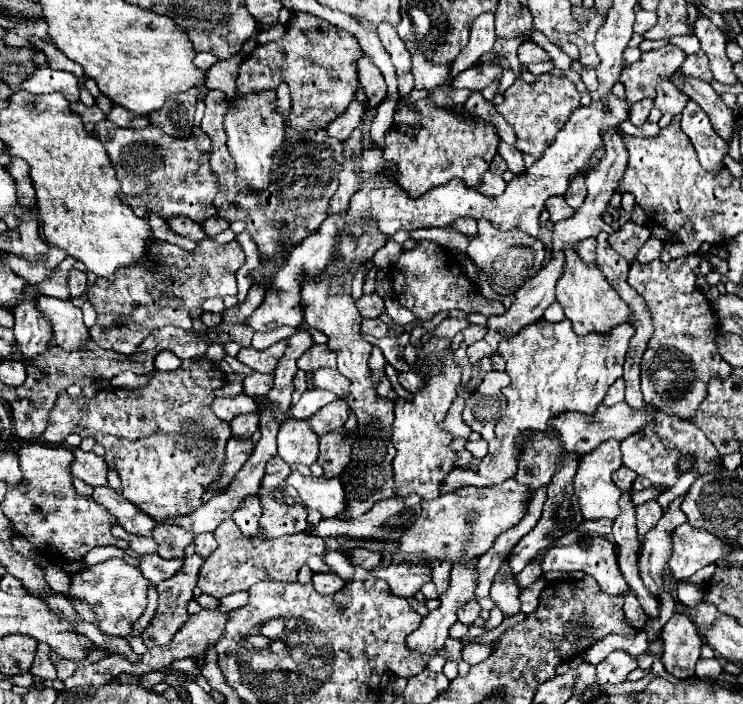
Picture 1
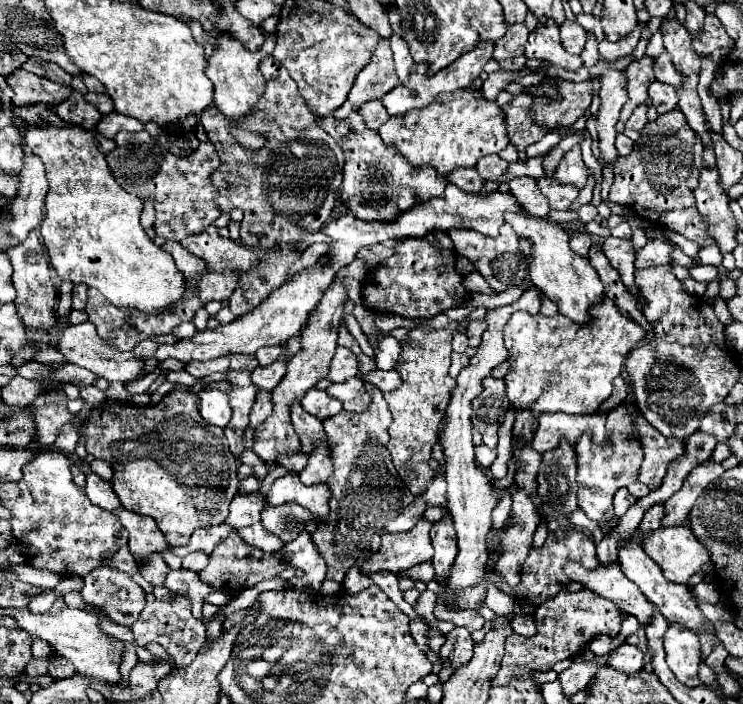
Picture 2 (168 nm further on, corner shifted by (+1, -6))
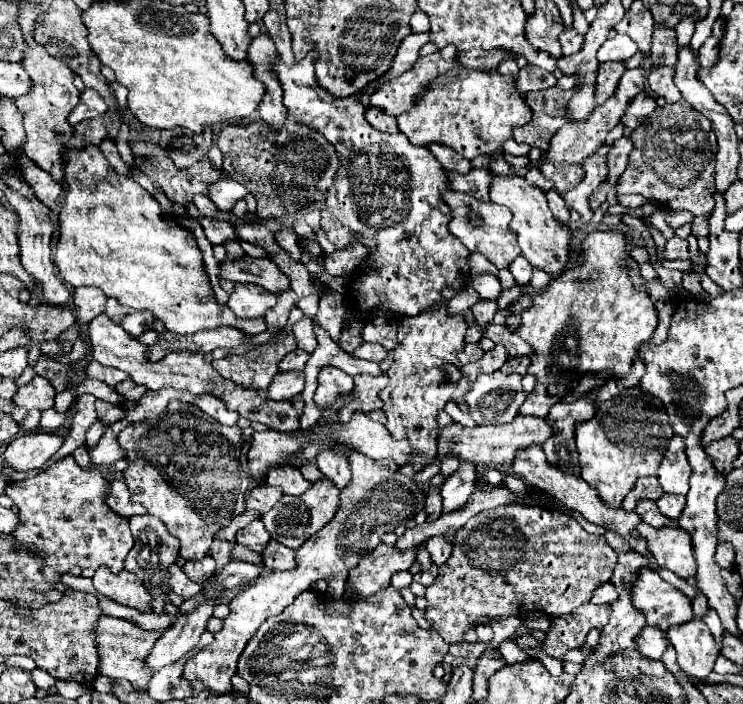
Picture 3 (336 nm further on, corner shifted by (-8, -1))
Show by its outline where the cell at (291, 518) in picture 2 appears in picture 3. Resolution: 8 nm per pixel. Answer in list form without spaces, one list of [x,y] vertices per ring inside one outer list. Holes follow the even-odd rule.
[[[325,477],[319,483],[313,483],[313,487],[303,495],[299,495],[297,499],[291,495],[285,495],[285,499],[281,499],[275,505],[275,509],[271,509],[261,517],[261,521],[265,523],[267,531],[275,541],[291,549],[299,549],[311,535],[315,535],[321,527],[325,527],[333,519],[337,507],[339,507],[339,487]]]

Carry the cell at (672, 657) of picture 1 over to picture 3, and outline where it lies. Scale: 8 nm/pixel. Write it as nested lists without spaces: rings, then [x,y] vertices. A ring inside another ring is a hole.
[[[699,617],[671,627],[667,631],[667,639],[675,647],[677,663],[687,675],[703,681],[713,671],[719,649],[711,637],[711,631]]]

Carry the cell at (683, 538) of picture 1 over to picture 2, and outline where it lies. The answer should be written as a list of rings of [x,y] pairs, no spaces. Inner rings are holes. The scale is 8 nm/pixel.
[[[686,526],[654,530],[644,536],[642,548],[660,566],[664,577],[678,584],[687,584],[711,557]]]

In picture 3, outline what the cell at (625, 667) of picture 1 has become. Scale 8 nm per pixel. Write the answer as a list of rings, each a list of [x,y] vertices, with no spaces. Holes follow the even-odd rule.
[[[645,627],[643,633],[639,633],[639,637],[635,639],[637,643],[637,651],[643,653],[643,657],[647,659],[661,659],[665,647],[667,647],[667,637],[663,631],[655,629],[655,627]]]

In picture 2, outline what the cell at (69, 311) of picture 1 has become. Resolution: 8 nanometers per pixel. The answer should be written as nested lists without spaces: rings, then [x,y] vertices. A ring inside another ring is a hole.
[[[82,322],[82,324],[76,324],[76,326],[66,326],[64,330],[58,332],[58,344],[56,344],[58,352],[72,364],[76,366],[82,366],[90,372],[94,372],[96,376],[102,376],[106,378],[108,382],[132,382],[136,380],[138,376],[144,374],[144,362],[142,358],[138,358],[132,350],[118,350],[116,346],[110,346],[108,342],[104,342],[98,334],[96,334],[96,328],[92,322]]]

